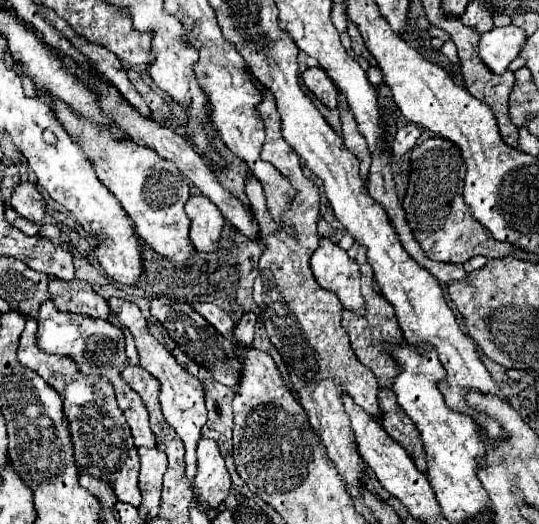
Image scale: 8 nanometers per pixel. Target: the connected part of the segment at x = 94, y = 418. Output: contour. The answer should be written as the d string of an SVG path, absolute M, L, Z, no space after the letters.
M28 320L20 336L18 362L30 370L36 370L60 396L64 402L64 416L74 444L74 460L80 470L86 470L98 480L110 482L120 502L132 506L140 504L138 490L138 452L122 410L116 404L114 388L106 378L84 376L68 356L46 354L36 346L36 320Z

